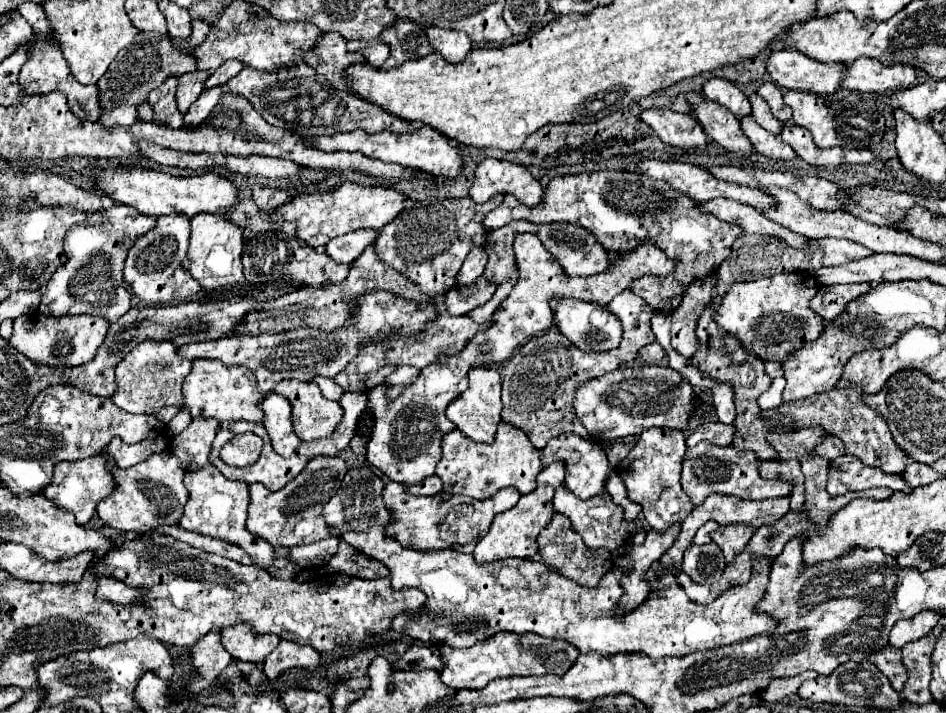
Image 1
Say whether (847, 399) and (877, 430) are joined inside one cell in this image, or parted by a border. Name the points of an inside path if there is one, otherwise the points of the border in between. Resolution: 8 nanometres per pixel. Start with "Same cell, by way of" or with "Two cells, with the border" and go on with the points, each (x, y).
Same cell, by way of (865, 412)

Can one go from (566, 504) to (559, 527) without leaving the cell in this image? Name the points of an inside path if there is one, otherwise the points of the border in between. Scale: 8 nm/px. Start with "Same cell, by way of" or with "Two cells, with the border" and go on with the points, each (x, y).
Two cells, with the border (555, 513), (563, 514), (569, 518), (572, 528), (580, 534), (588, 548), (596, 551), (611, 552)

